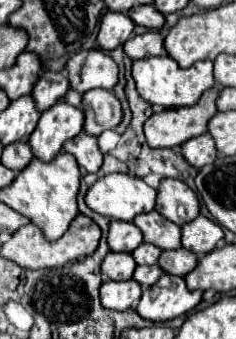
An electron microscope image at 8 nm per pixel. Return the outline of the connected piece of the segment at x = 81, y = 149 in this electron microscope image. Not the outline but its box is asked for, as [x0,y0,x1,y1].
[64,131,102,173]

